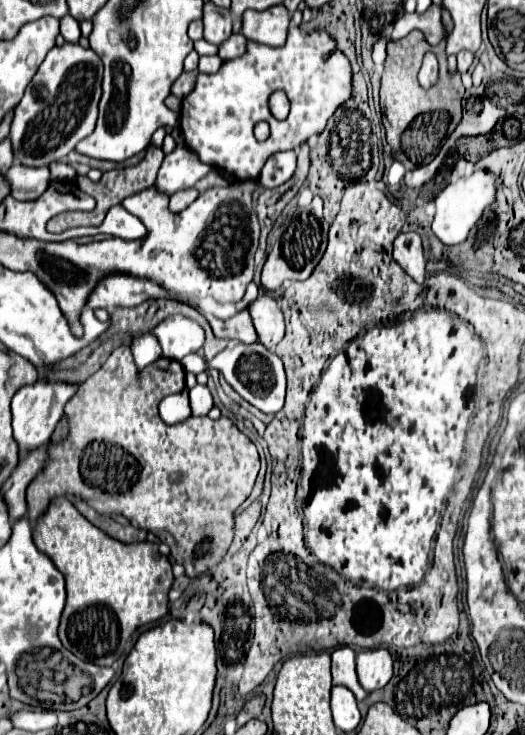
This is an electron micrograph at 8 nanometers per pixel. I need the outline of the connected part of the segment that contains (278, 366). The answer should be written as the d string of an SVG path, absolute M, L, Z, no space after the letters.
M238 342L232 348L222 350L214 360L208 362L210 368L216 368L226 382L252 406L256 406L264 414L276 414L284 406L284 392L286 392L286 374L282 360L268 352L260 342L244 344Z

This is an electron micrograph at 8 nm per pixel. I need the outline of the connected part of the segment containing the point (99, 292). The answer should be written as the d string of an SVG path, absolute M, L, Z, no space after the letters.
M108 276L92 292L92 296L88 298L88 306L92 310L112 306L136 308L144 300L158 298L170 298L170 294L164 292L160 286L152 284L150 280L140 280L132 276Z

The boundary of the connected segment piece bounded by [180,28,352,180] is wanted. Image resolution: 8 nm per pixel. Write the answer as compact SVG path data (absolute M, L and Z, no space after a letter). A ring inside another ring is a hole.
M290 28L290 34L284 46L270 48L256 42L248 42L246 54L224 62L216 74L198 74L194 90L182 100L180 128L188 148L192 148L192 152L196 152L196 156L204 164L224 168L232 172L238 180L256 180L270 154L280 150L294 150L312 134L318 134L324 130L334 110L350 98L350 78L352 78L352 72L350 72L348 58L336 50L336 42L324 30L304 34L300 32L300 28ZM276 90L284 90L288 100L292 100L290 114L282 122L276 120L268 108L268 98ZM262 120L270 124L270 138L264 142L258 142L254 138L254 126L256 122L262 122Z

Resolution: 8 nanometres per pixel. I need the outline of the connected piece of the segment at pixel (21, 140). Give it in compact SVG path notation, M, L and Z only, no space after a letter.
M64 44L54 46L42 66L38 68L36 76L26 88L22 102L14 110L14 120L10 128L10 142L14 150L14 160L22 166L48 166L52 162L60 162L74 146L90 136L98 118L98 102L102 94L102 60L90 48L82 48L80 44Z

